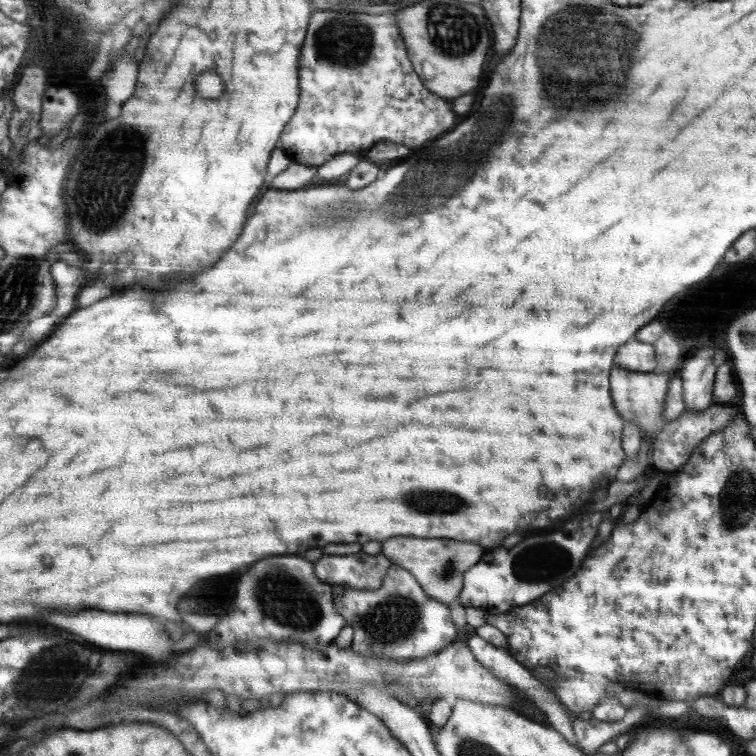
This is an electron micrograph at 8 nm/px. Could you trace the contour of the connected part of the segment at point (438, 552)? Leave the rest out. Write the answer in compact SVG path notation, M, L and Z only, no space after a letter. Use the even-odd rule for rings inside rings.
M398 536L382 544L382 554L390 556L393 565L413 573L420 580L421 587L433 600L450 605L460 598L461 591L464 590L466 571L476 566L476 562L481 562L485 551L478 544L464 544L456 540L436 540L436 538L418 540L418 538Z

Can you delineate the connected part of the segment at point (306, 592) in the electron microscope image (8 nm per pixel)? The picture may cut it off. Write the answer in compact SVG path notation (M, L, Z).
M270 556L260 560L240 576L236 590L236 602L228 610L228 618L218 618L212 630L206 633L208 644L214 647L230 647L236 643L264 647L278 641L291 641L324 651L347 625L338 613L336 602L332 602L332 586L318 582L312 564L298 556Z

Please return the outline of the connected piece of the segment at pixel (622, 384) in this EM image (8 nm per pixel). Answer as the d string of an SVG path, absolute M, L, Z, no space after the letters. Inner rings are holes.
M614 366L614 404L618 406L618 412L626 422L635 423L641 430L641 434L657 434L667 421L665 418L665 404L668 398L670 376L666 374L640 374L631 370L622 370Z

